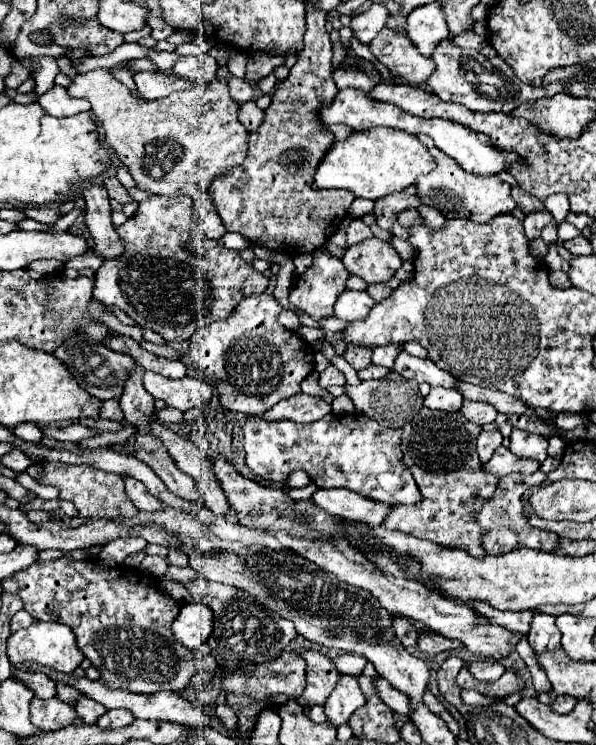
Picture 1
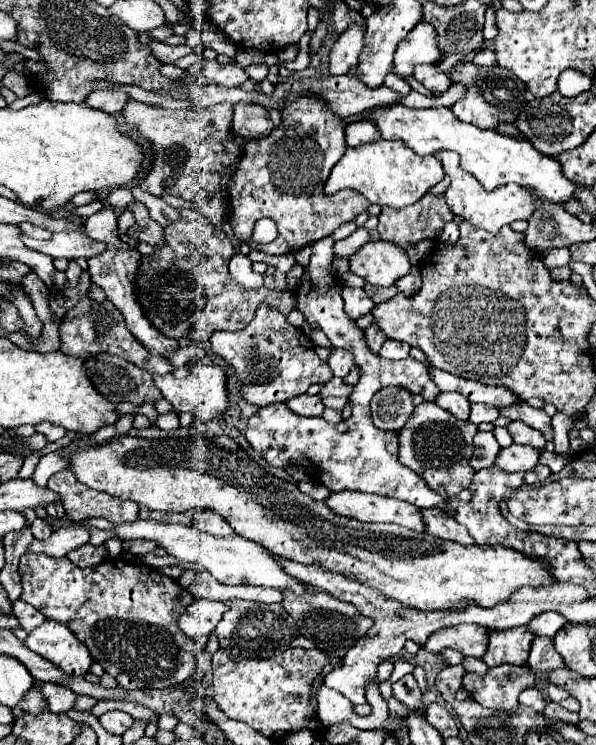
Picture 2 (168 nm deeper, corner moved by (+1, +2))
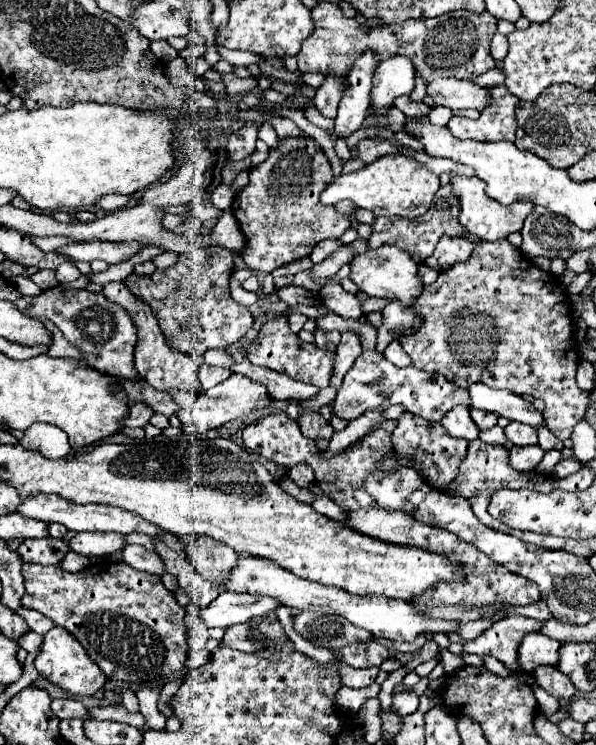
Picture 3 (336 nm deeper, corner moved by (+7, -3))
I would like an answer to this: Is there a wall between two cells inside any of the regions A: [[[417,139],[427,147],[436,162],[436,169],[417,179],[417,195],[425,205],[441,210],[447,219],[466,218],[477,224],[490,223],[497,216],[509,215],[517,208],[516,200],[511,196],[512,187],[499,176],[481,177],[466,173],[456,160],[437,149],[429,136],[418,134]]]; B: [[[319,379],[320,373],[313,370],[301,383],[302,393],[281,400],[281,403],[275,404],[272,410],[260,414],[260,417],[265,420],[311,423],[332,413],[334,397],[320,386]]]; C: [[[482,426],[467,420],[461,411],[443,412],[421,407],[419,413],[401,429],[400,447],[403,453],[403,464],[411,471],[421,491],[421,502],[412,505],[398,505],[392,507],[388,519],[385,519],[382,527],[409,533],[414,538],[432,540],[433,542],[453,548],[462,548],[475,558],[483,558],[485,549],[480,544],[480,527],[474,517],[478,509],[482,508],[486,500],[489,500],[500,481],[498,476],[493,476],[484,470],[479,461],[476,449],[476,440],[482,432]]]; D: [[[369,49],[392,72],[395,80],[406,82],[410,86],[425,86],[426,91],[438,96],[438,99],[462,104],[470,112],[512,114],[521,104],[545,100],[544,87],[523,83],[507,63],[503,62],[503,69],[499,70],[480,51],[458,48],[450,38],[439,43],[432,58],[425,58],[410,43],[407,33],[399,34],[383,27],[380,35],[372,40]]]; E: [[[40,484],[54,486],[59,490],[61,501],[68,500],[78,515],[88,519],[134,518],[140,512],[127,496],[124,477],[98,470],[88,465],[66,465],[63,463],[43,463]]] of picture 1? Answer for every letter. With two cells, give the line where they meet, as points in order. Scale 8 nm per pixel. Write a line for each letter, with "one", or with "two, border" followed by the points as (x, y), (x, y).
A: one
B: two, border (302, 393), (321, 397), (330, 404)
C: one
D: two, border (432, 58), (435, 67), (426, 79), (425, 85)
E: one

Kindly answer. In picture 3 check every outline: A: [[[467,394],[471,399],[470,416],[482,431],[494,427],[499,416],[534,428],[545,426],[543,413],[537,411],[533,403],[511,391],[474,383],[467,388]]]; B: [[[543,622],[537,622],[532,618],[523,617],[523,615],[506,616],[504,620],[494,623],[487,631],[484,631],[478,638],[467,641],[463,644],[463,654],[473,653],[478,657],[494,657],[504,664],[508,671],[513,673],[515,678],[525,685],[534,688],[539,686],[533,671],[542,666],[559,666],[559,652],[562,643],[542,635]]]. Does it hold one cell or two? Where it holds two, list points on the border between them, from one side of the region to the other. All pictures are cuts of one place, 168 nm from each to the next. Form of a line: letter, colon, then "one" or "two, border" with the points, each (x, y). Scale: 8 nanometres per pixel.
A: two, border (471, 408), (490, 410), (498, 416)
B: two, border (538, 632), (530, 632), (521, 641), (517, 649), (518, 665), (532, 673)

